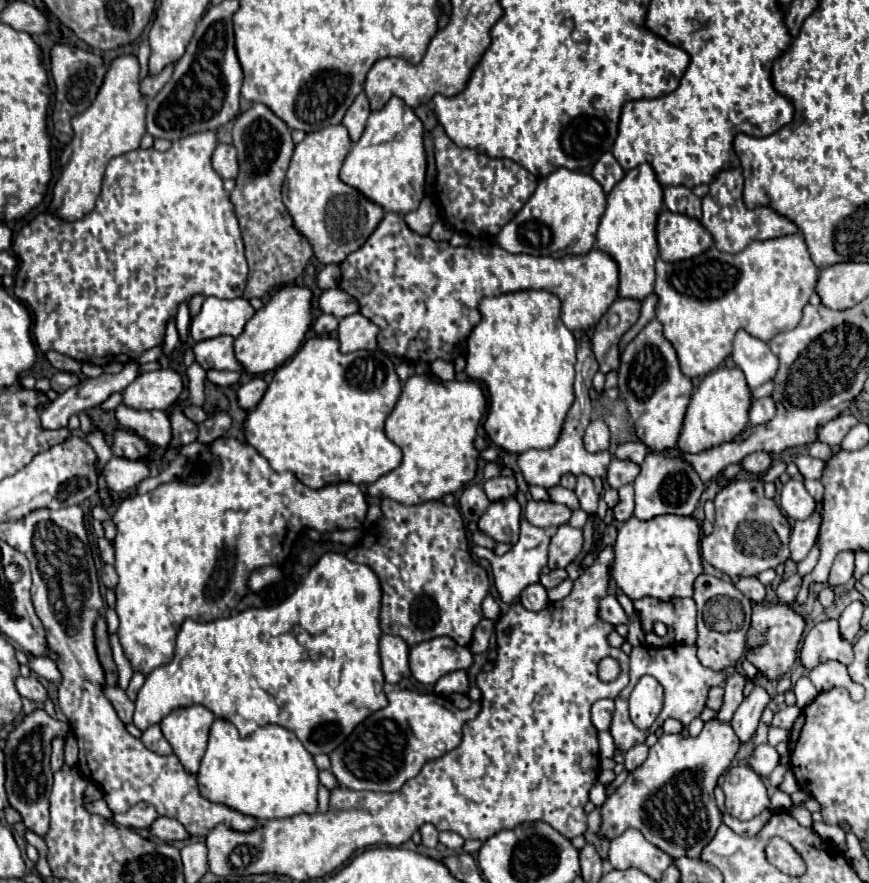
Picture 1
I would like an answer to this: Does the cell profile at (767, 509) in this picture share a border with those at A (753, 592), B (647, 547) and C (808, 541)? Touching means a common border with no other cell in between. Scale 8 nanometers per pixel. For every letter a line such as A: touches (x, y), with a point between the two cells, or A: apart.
A: touches (745, 576)
B: touches (700, 547)
C: touches (788, 540)

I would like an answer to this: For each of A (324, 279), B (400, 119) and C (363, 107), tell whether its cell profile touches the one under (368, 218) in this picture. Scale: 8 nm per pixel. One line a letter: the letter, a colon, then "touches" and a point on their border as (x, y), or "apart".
A: touches (330, 263)
B: touches (356, 187)
C: touches (347, 131)

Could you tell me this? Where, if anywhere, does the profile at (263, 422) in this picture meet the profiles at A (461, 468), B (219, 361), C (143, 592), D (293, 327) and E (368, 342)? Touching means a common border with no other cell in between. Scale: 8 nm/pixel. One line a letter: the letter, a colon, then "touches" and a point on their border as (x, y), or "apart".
A: touches (391, 441)
B: apart
C: touches (295, 474)
D: touches (292, 355)
E: touches (352, 351)

